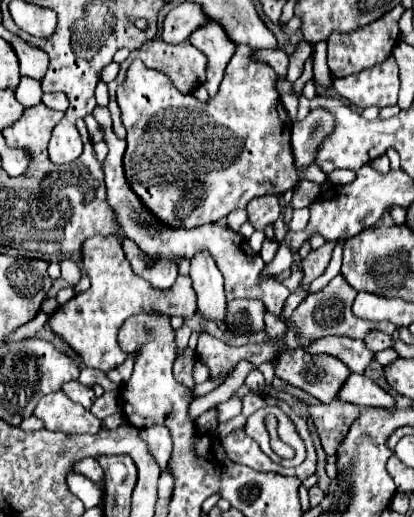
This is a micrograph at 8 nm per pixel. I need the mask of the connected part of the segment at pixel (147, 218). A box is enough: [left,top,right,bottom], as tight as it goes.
[92,105,290,319]

